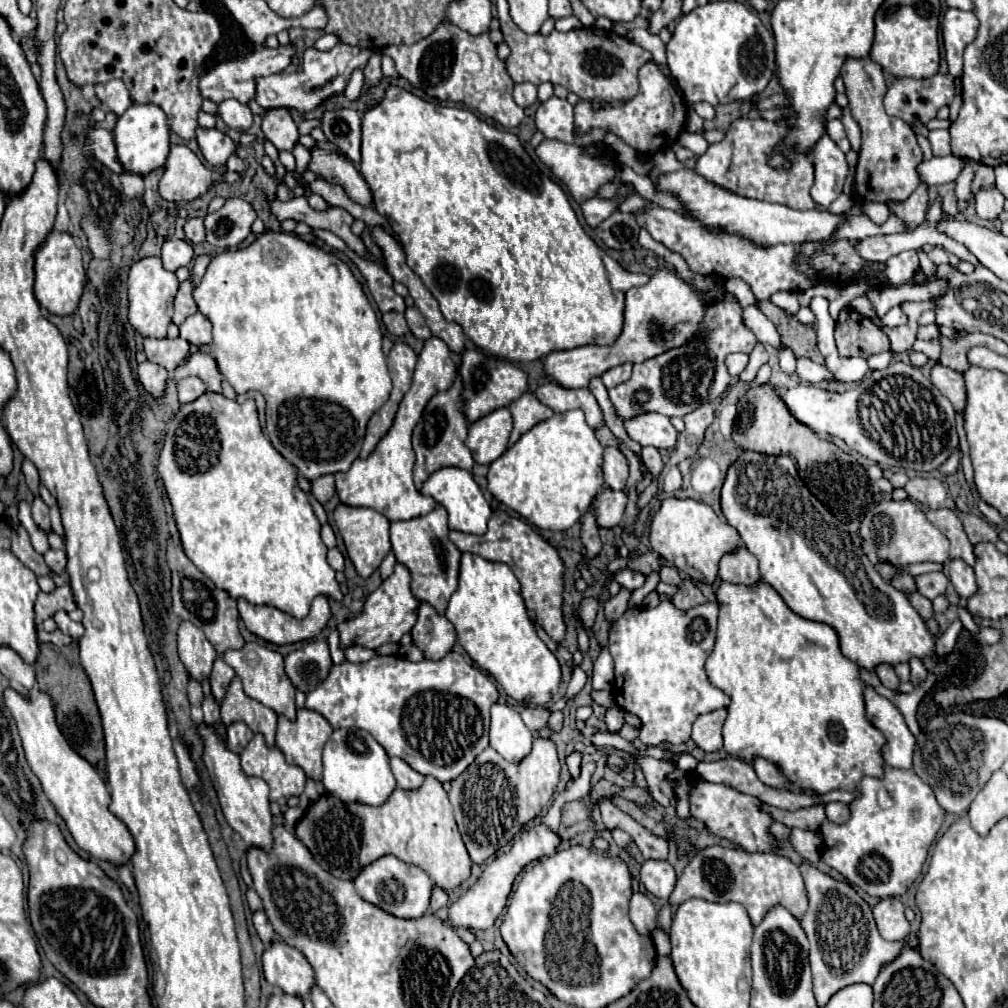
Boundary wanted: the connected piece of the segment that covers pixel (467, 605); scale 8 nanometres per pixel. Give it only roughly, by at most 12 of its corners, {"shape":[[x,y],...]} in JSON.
{"shape":[[462,553],[444,615],[512,699],[544,705],[560,663],[506,563]]}

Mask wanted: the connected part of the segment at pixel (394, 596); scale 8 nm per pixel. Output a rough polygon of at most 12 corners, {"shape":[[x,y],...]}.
{"shape":[[410,569],[366,599],[362,615],[338,625],[342,649],[378,649],[416,625],[420,601]]}

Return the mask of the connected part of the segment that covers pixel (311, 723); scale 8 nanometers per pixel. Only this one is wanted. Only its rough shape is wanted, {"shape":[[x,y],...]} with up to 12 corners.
{"shape":[[316,711],[278,715],[276,747],[312,779],[332,725]]}

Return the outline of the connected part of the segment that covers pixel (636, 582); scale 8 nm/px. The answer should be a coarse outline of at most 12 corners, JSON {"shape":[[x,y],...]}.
{"shape":[[624,569],[614,575],[622,587],[634,591],[644,585],[646,575]]}

